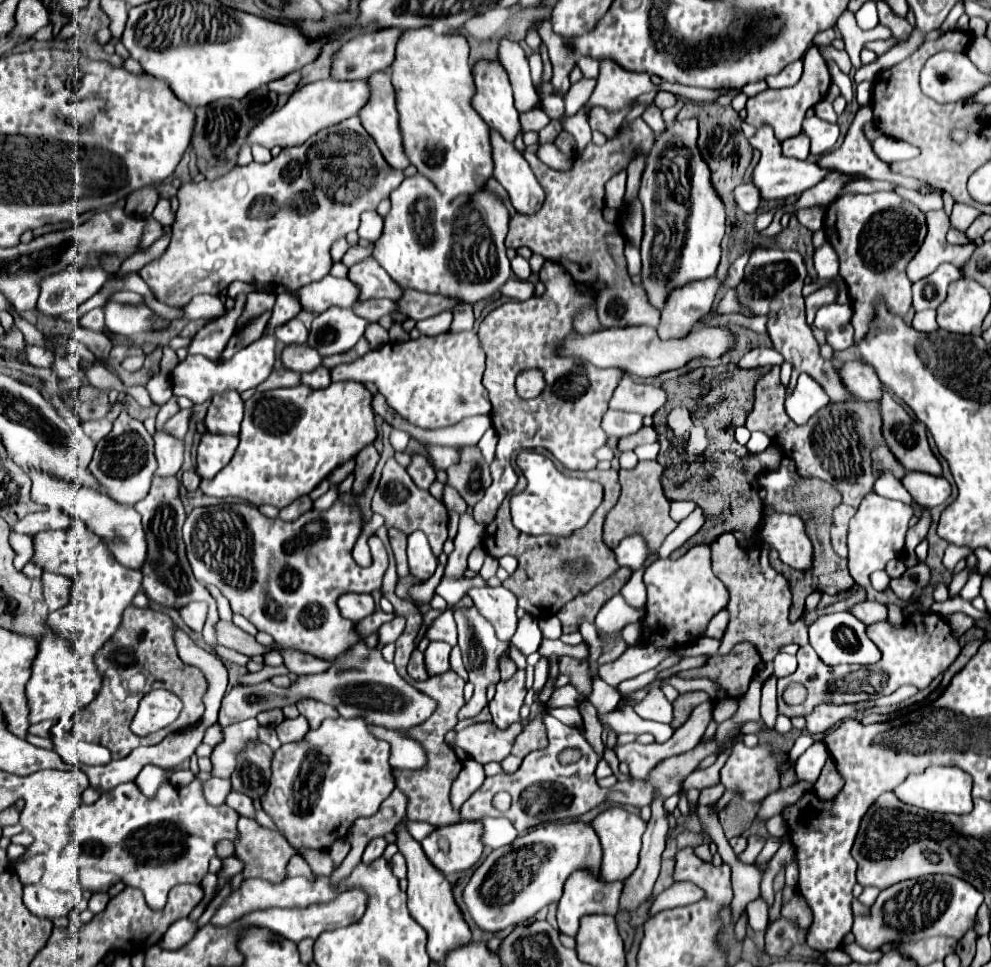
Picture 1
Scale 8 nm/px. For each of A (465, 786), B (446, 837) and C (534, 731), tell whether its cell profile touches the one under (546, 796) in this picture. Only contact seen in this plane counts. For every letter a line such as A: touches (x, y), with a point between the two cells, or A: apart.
A: touches (473, 793)
B: touches (471, 820)
C: touches (544, 726)

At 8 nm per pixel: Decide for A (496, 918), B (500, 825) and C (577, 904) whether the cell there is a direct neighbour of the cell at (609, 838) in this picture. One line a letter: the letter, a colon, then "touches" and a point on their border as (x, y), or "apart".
A: touches (600, 845)
B: apart
C: touches (611, 881)

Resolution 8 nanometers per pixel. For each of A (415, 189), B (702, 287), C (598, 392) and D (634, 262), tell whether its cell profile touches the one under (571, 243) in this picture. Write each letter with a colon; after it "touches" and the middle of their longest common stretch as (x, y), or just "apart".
A: touches (507, 212)
B: touches (660, 319)
C: touches (564, 267)
D: touches (625, 259)

